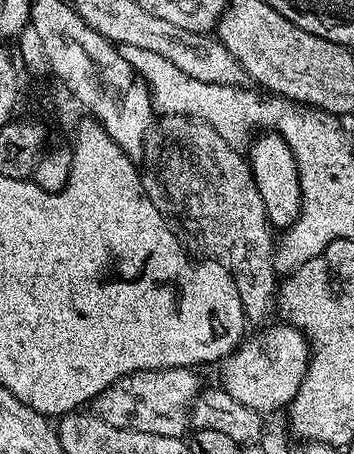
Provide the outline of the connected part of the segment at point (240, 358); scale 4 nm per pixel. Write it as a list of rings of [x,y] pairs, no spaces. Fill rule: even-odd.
[[[289,322],[282,323],[269,329],[263,337],[244,339],[234,352],[224,356],[221,361],[223,391],[237,398],[241,406],[249,406],[249,410],[260,414],[275,412],[278,408],[286,409],[290,405],[305,378],[311,359],[307,337]]]

